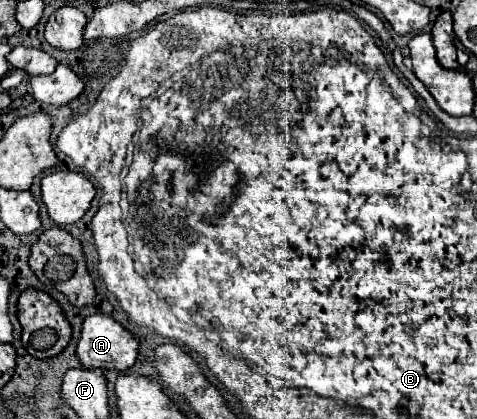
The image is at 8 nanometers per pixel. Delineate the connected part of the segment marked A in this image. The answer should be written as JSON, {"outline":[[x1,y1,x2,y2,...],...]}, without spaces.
{"outline":[[92,314,84,318,82,334,76,344,76,358,82,366,92,368,92,370,124,372,126,368,134,364,136,354,138,354,138,340,128,330,124,330,114,318,106,314]]}

